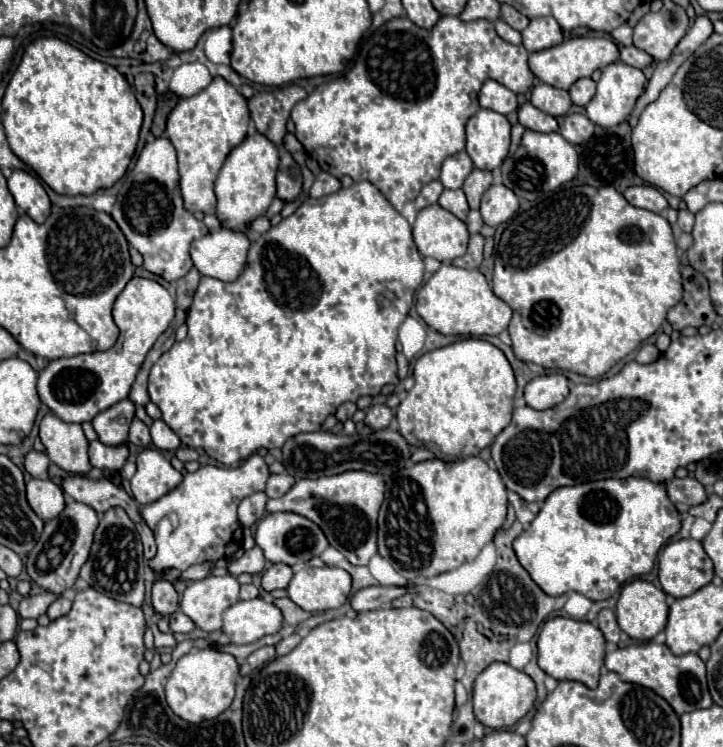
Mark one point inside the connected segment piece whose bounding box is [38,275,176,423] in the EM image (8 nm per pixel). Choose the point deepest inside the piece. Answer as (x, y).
(77, 388)

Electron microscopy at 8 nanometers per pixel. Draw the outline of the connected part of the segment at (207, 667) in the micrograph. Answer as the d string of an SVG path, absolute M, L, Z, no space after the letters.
M194 649L182 655L168 677L166 699L172 711L190 723L216 719L226 711L234 699L234 685L238 677L238 663L232 655L218 649Z

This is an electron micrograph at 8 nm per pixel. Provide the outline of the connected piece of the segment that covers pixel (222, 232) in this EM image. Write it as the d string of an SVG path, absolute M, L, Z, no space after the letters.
M222 227L196 239L190 247L190 255L202 275L220 281L236 281L244 269L248 247L250 241L246 233Z

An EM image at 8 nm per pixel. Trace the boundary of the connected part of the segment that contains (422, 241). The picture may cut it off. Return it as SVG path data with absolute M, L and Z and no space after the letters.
M438 203L418 211L412 237L422 257L432 257L442 263L464 255L468 247L466 223Z

